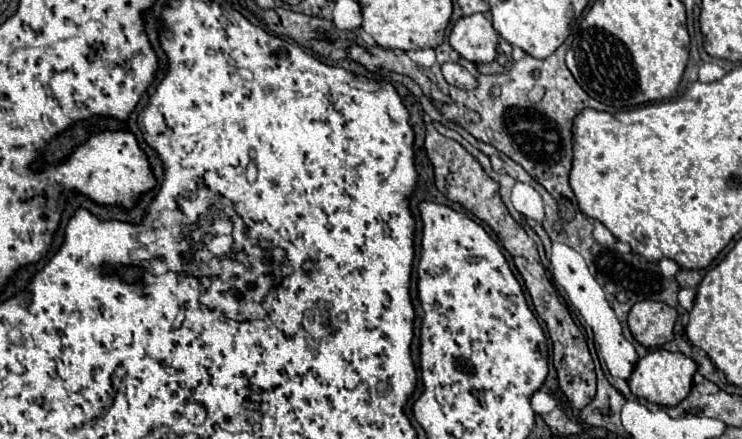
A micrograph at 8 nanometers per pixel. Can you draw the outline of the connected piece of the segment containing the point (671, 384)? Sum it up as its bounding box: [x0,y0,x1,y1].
[629,350,697,406]

